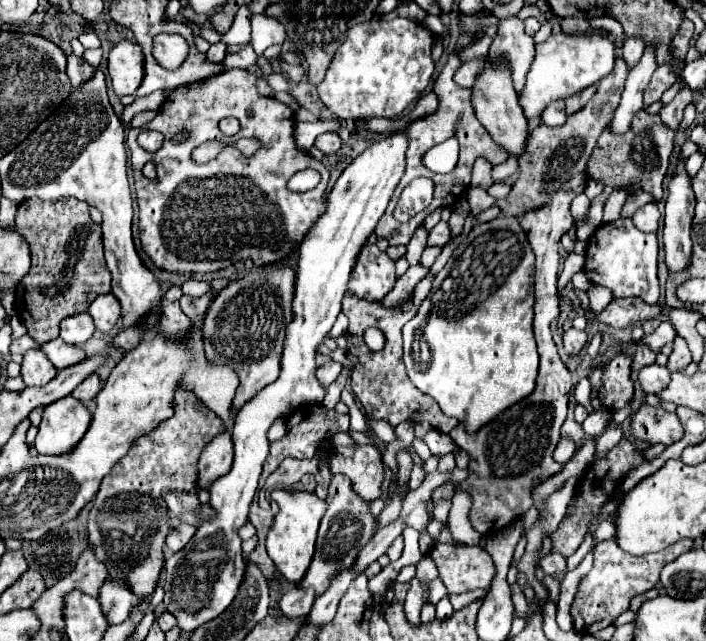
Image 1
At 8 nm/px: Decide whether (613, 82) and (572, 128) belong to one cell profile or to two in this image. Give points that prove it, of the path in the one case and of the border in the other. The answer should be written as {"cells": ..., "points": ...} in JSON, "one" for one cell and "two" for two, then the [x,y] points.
{"cells":"one","points":[[596,109]]}

